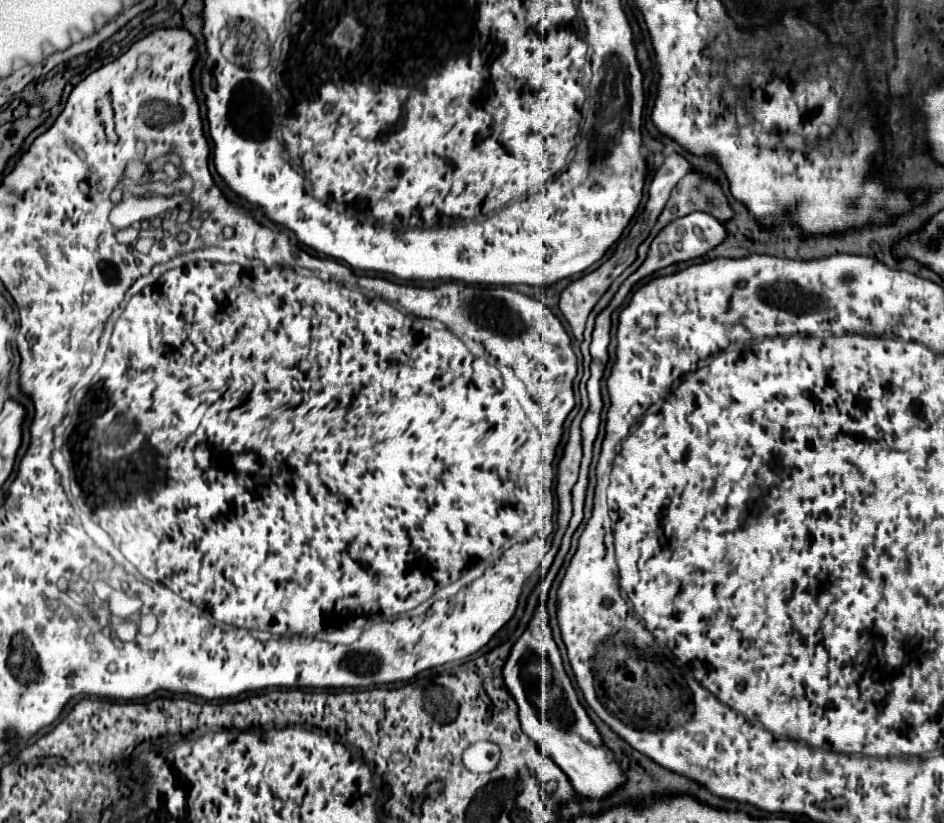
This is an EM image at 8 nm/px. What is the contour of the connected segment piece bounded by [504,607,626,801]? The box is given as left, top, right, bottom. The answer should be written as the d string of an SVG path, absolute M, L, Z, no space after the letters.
M540 607L524 635L512 647L504 665L504 679L508 691L518 703L524 733L542 745L582 797L602 801L626 783L624 771L620 769L614 753L604 745L598 729L578 701L568 673L564 671L558 645L554 643L548 625L546 607Z

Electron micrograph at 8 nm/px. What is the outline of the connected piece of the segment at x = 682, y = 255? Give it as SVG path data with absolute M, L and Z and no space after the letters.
M702 211L690 213L690 215L682 217L682 219L676 219L674 223L668 223L668 225L656 235L656 239L652 241L646 261L638 267L638 271L636 271L634 275L628 277L628 291L632 289L632 285L634 285L638 279L642 279L642 277L646 277L646 275L658 271L658 269L664 269L664 267L668 267L668 265L672 265L672 263L678 263L678 261L690 261L690 259L696 259L696 257L706 255L708 251L712 251L714 247L718 247L726 237L728 237L726 225L724 225L722 221L718 221L714 215L702 213Z

